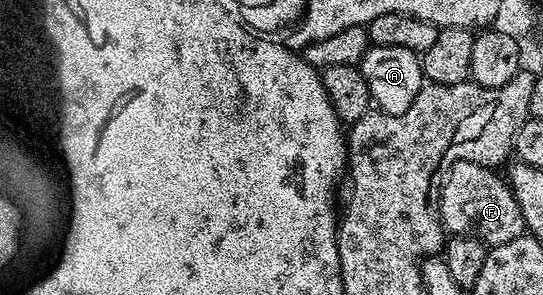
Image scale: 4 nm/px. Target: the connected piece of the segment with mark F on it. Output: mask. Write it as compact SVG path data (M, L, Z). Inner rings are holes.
M459 161L443 174L440 187L440 218L449 234L467 231L489 247L510 243L510 239L525 236L526 230L518 199L512 194L507 180L496 173L499 172L495 168L486 165Z

